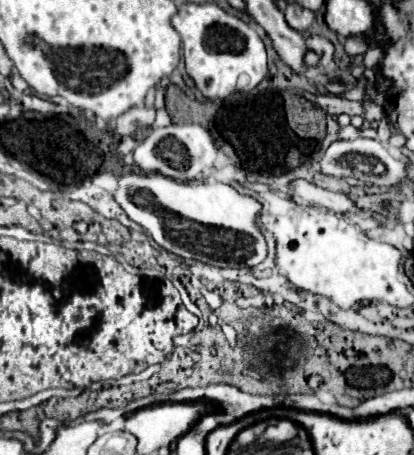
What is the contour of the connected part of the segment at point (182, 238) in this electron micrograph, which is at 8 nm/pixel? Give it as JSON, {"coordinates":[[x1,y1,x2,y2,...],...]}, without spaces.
{"coordinates":[[126,172,126,174,118,174,116,180,118,180,118,188,112,194,114,200,128,214,128,218,138,222,154,238,154,242,162,246,164,250,182,258,200,260,200,262,206,262,210,266,220,266,220,268,258,266,268,256,264,234,258,228,258,214,262,210,262,204,248,194,240,194,230,184,178,182,168,176,160,176,158,172,150,172,150,174]]}

